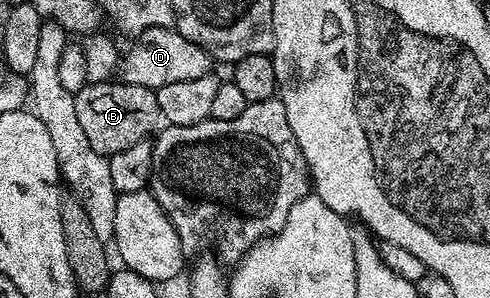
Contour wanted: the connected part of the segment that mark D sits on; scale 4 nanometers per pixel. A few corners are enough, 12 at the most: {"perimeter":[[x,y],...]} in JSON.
{"perimeter":[[146,28],[122,53],[124,84],[156,89],[212,71],[174,28]]}

